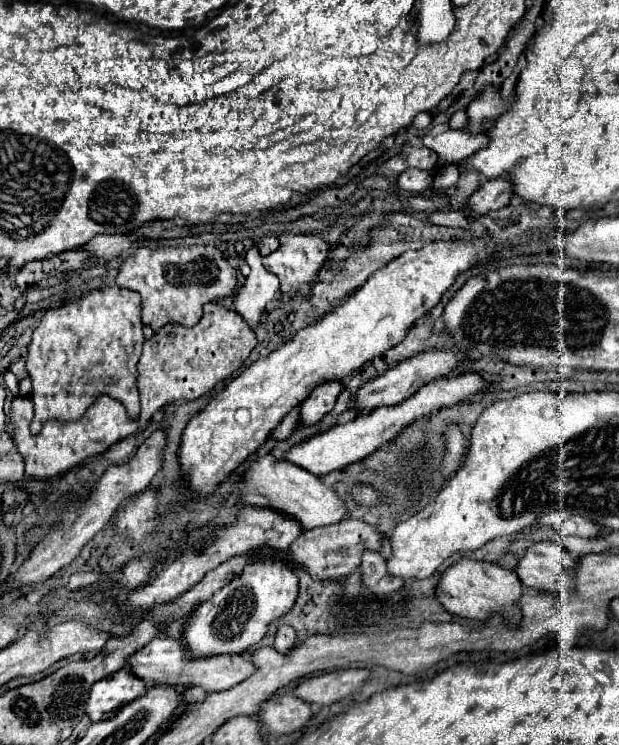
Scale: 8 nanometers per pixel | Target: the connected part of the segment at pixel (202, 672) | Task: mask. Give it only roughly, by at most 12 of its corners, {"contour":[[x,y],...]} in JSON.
{"contour":[[158,636],[128,660],[154,684],[228,690],[254,672],[240,654],[198,658]]}

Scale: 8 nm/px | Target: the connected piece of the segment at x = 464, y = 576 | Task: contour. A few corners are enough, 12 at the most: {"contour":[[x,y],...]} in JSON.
{"contour":[[460,558],[436,600],[450,612],[516,624],[522,582],[498,564]]}

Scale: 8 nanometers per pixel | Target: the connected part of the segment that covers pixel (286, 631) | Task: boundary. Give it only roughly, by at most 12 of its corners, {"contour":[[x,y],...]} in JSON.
{"contour":[[278,626],[274,648],[286,652],[296,644],[296,632],[290,626]]}

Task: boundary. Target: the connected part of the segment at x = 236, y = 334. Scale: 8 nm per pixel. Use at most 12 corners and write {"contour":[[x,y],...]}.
{"contour":[[206,304],[166,324],[138,362],[144,430],[172,400],[196,400],[256,346],[234,310]]}

